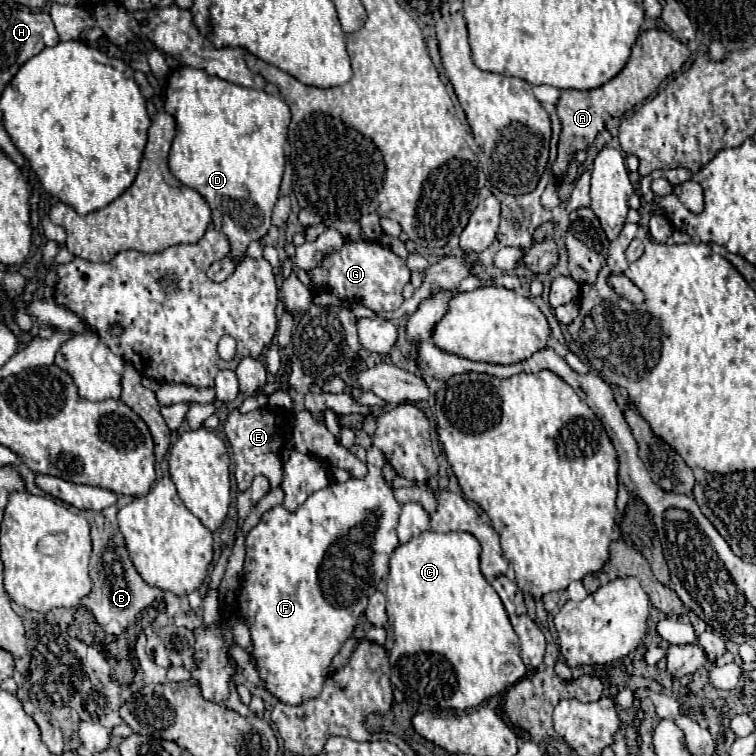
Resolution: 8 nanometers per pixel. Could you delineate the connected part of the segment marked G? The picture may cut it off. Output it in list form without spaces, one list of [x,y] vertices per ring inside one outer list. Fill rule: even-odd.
[[[347,240],[343,244],[341,252],[327,256],[321,266],[311,270],[311,276],[313,276],[313,290],[321,292],[319,296],[313,298],[313,304],[319,304],[319,306],[351,306],[351,302],[359,302],[359,304],[371,308],[373,312],[393,312],[403,304],[401,290],[409,282],[409,268],[407,268],[405,260],[401,260],[399,256],[395,256],[391,250],[383,248],[377,242],[349,242]]]

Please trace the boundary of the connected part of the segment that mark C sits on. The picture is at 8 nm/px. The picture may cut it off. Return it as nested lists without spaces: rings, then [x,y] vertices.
[[[423,532],[391,554],[387,582],[387,642],[391,682],[427,710],[467,710],[489,696],[505,692],[527,672],[519,658],[519,638],[507,618],[503,602],[479,570],[481,546],[467,532]]]

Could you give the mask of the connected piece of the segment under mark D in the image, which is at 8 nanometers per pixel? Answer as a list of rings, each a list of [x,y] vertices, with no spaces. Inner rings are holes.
[[[183,66],[175,68],[167,78],[165,112],[169,112],[177,124],[175,138],[167,156],[171,174],[185,186],[197,190],[207,200],[213,214],[213,226],[221,230],[231,242],[227,258],[213,262],[207,270],[207,276],[211,280],[223,282],[233,274],[237,262],[247,256],[249,242],[261,240],[271,228],[271,212],[279,198],[279,184],[285,166],[283,148],[287,142],[287,126],[291,120],[289,106],[279,96],[255,88],[243,88],[217,76],[209,76],[205,70]]]

